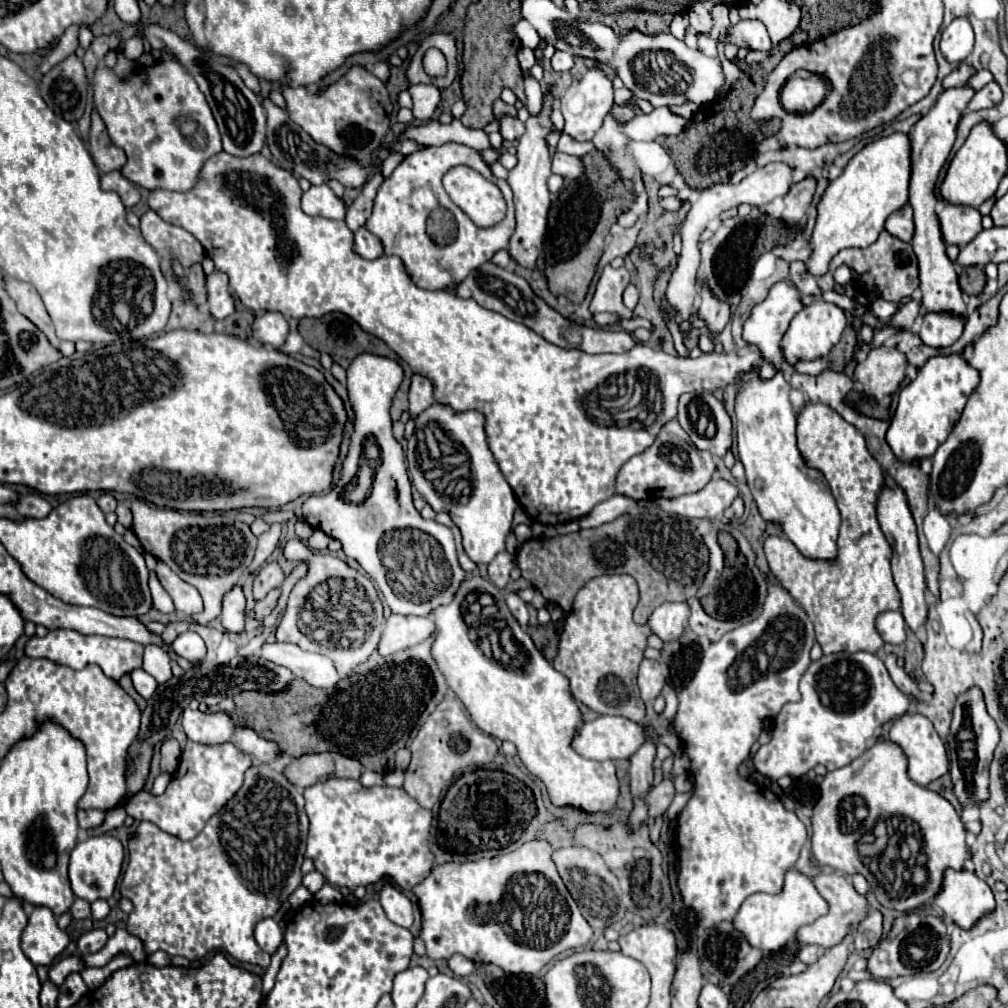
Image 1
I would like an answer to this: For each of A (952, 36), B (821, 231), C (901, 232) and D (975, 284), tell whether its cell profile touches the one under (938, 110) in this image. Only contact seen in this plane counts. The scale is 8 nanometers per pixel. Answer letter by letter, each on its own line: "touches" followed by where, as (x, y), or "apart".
A: apart
B: touches (911, 171)
C: touches (913, 222)
D: touches (959, 285)

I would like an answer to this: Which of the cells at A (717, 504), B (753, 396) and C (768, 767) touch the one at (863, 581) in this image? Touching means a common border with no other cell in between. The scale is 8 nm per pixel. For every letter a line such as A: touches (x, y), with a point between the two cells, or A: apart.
A: apart
B: touches (832, 495)
C: touches (853, 652)

